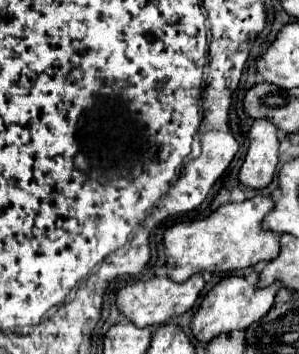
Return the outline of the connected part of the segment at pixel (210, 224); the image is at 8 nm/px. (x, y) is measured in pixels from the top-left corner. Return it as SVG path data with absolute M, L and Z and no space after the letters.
M255 195L241 203L221 205L205 219L183 221L169 227L163 235L165 255L167 255L167 275L181 283L195 273L203 271L233 271L257 265L261 261L271 261L279 255L279 233L269 233L263 229L263 217L275 207L271 195Z

